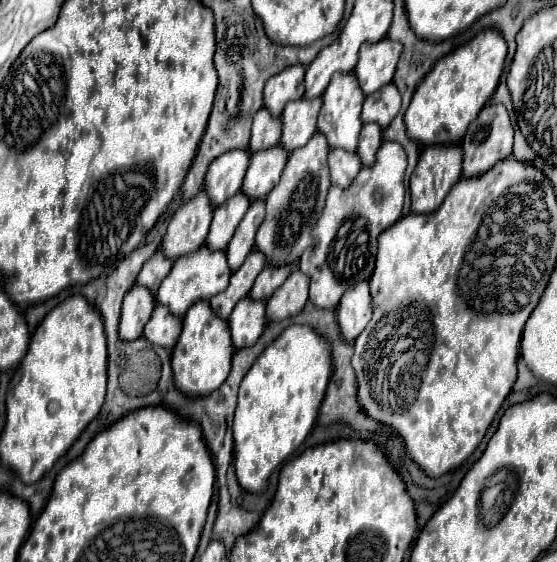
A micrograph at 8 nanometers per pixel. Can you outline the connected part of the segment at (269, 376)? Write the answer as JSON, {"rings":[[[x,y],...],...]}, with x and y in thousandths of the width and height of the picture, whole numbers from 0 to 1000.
{"rings":[[[519,580],[451,651],[429,690],[418,747],[422,840],[443,875],[472,875],[487,840],[551,779],[594,673],[591,609],[555,580]]]}

